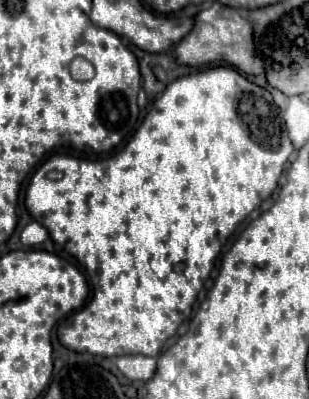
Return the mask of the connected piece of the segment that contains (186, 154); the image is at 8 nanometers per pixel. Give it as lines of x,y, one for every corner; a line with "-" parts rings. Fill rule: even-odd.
217,66
217,68
209,68
205,72
197,72
197,74
189,74
185,78
175,80
173,84
169,84
163,92
163,96
159,100
155,100
151,112
145,116
143,124
139,126
139,130
133,134
133,138
129,140
127,146
123,146
117,154
103,158
103,160
81,160
81,158
69,158
69,156
51,156
31,178
31,184
27,186
27,198
25,198
25,206
31,212
31,216
43,224
49,230
49,236
61,244
69,254
73,254
77,258
77,262
83,266
87,280
93,288
93,298
91,302
83,308
77,310
73,314
69,314
67,318
61,321
57,328
57,336
59,342
75,352
89,352
89,354
99,354
99,356
123,356
123,354
145,354
145,356
157,356
161,352
161,348
165,346
165,342
169,338
175,336
179,324
189,318
193,302
197,300
197,294
203,288
203,284
209,278
209,272
213,268
213,262
217,258
217,254
221,252
221,248
225,246
227,238
237,230
237,224
241,224
253,210
257,210
277,188
277,182
283,174
283,168
289,160
289,156
293,154
293,144
287,136
285,126
281,126
277,122
277,118
273,116
269,104
273,104
271,94
265,88
259,88
255,84
251,84
247,78
243,78
237,70
227,68
227,66
-
49,172
61,172
63,178
61,180
49,180
47,174
-
183,262
185,270
183,274
175,274
173,266

